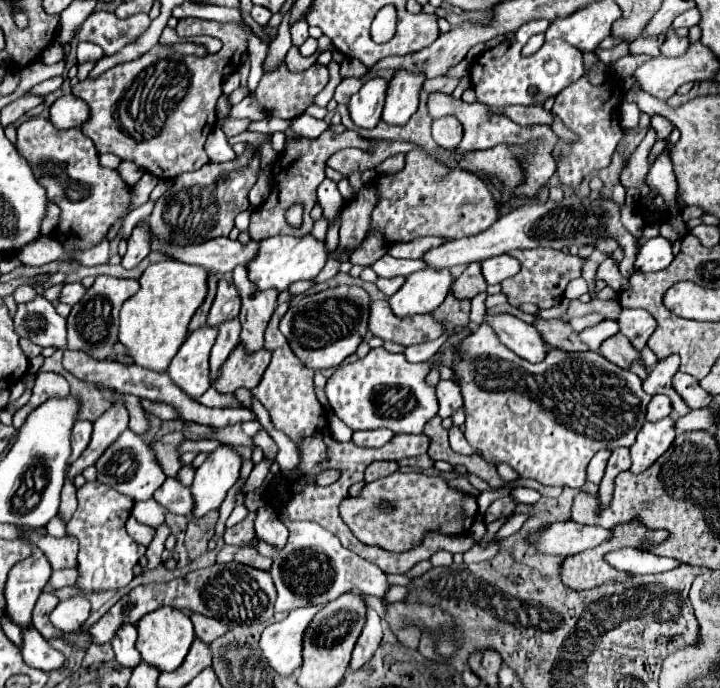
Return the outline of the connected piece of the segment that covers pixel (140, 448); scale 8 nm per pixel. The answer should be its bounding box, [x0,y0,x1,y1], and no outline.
[96,429,166,501]

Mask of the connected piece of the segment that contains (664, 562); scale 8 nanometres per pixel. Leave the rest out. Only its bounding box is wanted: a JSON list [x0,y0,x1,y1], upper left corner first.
[604,547,680,575]

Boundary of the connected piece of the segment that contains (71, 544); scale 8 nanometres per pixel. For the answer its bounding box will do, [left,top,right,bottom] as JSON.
[26,531,78,569]

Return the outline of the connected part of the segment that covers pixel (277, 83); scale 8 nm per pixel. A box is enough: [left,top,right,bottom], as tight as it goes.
[256,63,328,119]

